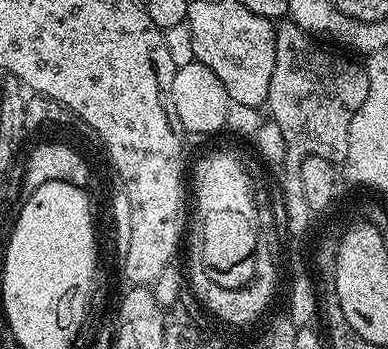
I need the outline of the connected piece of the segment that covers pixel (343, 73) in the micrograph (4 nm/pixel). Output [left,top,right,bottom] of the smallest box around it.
[266,21,368,168]

